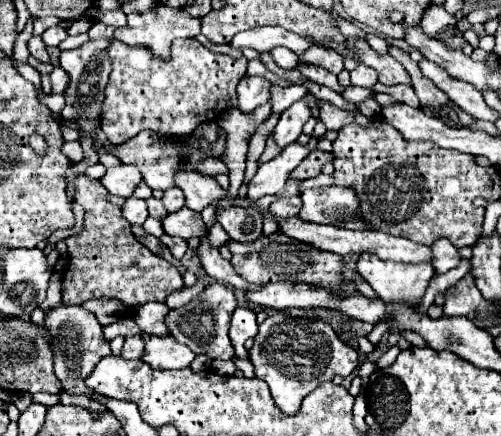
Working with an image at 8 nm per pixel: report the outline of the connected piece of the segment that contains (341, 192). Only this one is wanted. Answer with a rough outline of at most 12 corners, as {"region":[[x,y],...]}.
{"region":[[346,187],[308,189],[300,219],[368,229],[356,193]]}

